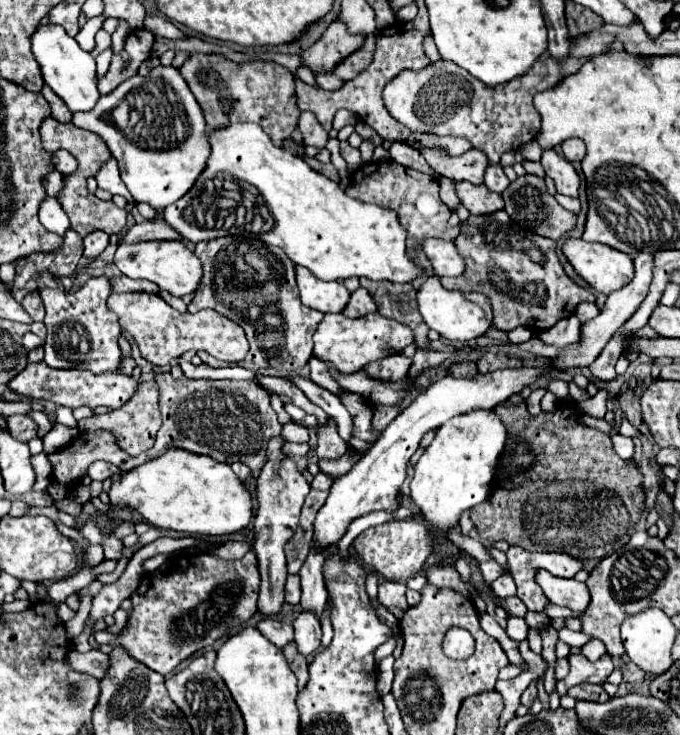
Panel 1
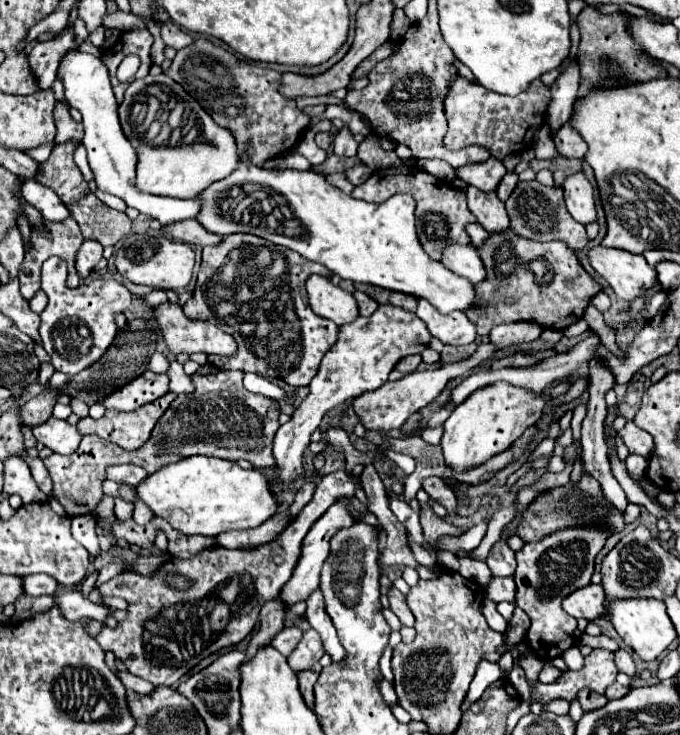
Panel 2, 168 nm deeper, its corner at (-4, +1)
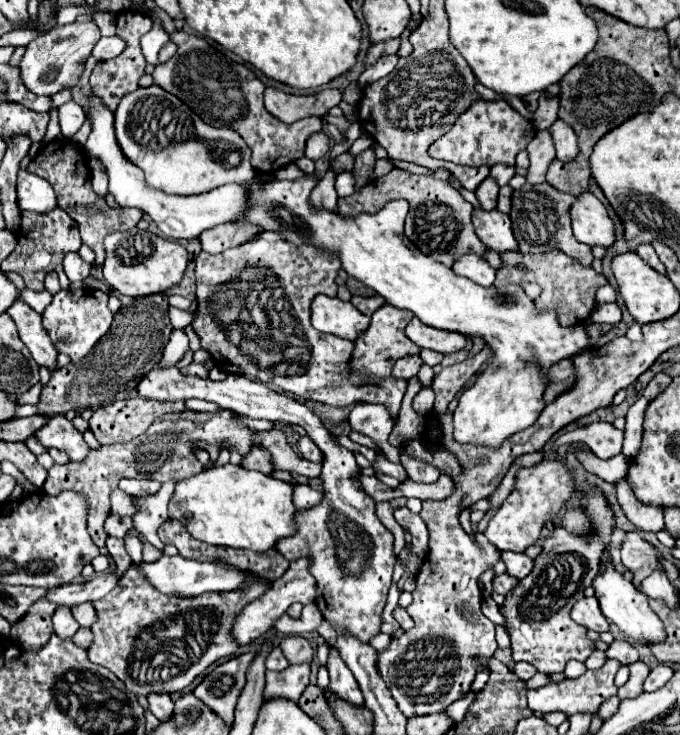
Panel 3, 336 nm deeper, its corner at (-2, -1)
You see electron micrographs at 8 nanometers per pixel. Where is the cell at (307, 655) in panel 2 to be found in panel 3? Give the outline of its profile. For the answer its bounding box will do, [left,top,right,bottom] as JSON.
[264,664,310,702]

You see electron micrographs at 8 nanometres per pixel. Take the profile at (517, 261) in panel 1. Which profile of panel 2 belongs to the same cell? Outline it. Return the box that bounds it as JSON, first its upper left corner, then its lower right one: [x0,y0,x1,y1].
[466,228,602,336]

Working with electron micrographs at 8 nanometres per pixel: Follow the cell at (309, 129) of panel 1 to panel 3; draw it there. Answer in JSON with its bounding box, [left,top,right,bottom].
[306,132,330,160]

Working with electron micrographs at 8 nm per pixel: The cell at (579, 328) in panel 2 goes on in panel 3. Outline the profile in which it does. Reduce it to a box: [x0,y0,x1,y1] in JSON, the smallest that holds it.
[590,304,622,326]

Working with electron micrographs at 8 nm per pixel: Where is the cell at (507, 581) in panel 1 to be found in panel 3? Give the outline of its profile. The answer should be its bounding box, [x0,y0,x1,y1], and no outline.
[494,574,518,594]

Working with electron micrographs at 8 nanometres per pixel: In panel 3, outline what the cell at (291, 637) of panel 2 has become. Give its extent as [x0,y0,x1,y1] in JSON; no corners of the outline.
[280,636,314,664]

